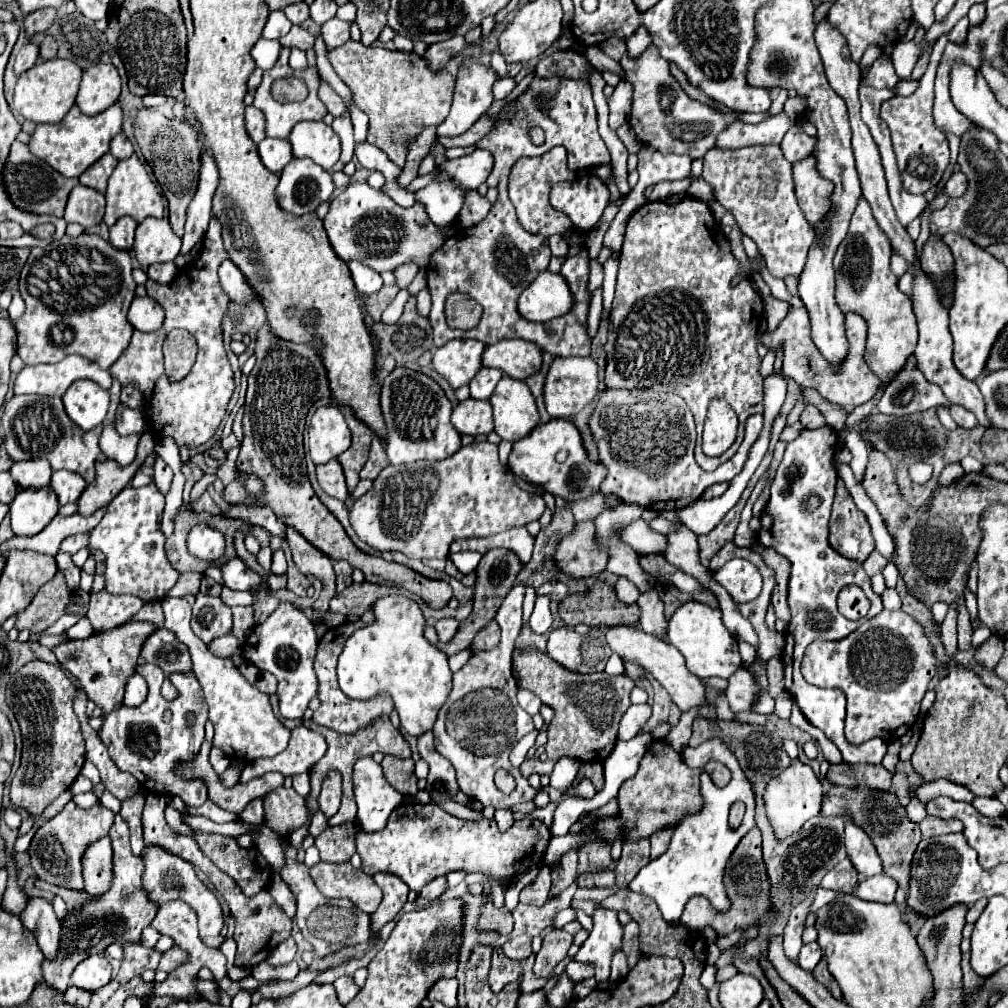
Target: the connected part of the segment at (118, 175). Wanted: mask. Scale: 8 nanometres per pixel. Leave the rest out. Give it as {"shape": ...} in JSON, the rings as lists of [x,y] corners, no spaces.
{"shape":[[[133,154],[127,160],[119,160],[117,168],[113,170],[107,186],[107,210],[103,216],[103,222],[107,226],[113,226],[121,216],[131,216],[135,218],[137,224],[141,224],[145,218],[163,218],[165,212],[164,200],[157,184],[151,180],[150,173],[144,164],[139,162],[139,158]]]}

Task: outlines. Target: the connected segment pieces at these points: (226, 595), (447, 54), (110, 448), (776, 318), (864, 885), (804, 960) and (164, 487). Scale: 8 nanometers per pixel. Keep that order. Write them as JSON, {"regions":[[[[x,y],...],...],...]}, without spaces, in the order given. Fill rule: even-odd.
{"regions":[[[[225,587],[222,588],[220,597],[229,607],[248,606],[254,602],[254,596],[250,591],[235,591]]],[[[455,36],[455,38],[451,38],[451,40],[431,44],[431,46],[427,48],[427,52],[425,52],[425,60],[427,60],[427,64],[429,64],[431,70],[435,70],[435,68],[445,68],[447,60],[449,60],[455,52],[463,50],[465,46],[467,46],[467,42],[465,42],[463,36]]],[[[107,424],[103,434],[101,434],[101,450],[107,458],[113,458],[115,462],[119,462],[121,466],[127,466],[133,462],[135,458],[135,452],[137,452],[137,442],[139,442],[141,434],[133,434],[133,436],[119,436],[115,432],[115,426],[113,424]]],[[[767,296],[765,300],[765,320],[769,322],[769,330],[775,330],[779,326],[779,322],[787,316],[787,310],[789,310],[789,304],[787,302],[781,302],[773,296]]],[[[879,874],[873,878],[863,878],[855,888],[855,896],[867,902],[891,904],[895,898],[895,890],[897,890],[895,880],[891,880],[891,876],[887,874]]],[[[811,942],[811,944],[805,944],[799,952],[799,966],[807,972],[811,972],[817,962],[821,960],[821,952],[819,952],[819,944],[817,942]]],[[[155,456],[155,464],[153,464],[153,482],[157,486],[157,490],[165,496],[171,488],[171,480],[173,480],[173,470],[159,456]]]]}

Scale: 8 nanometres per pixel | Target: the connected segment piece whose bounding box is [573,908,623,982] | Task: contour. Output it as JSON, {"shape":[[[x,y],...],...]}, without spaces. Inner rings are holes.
{"shape":[[[597,908],[593,914],[593,932],[583,942],[573,960],[587,962],[595,966],[595,980],[603,982],[611,972],[611,958],[617,950],[621,950],[623,926],[617,920],[617,912]]]}

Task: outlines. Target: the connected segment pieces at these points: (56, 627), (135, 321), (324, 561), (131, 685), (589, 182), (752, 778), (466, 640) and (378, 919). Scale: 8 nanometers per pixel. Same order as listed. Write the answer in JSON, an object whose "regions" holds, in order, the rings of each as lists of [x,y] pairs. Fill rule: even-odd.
{"regions":[[[[63,615],[53,626],[47,628],[47,630],[31,634],[30,640],[36,642],[40,637],[44,635],[59,635],[63,632],[66,632],[70,627],[76,624],[82,617],[78,615]]],[[[149,296],[135,298],[127,312],[127,320],[135,330],[151,332],[163,324],[163,308],[159,308],[159,304],[155,304]]],[[[293,528],[287,530],[287,540],[289,540],[291,552],[293,552],[295,566],[303,574],[317,576],[323,582],[323,590],[321,590],[319,598],[313,604],[315,614],[321,616],[321,622],[327,624],[327,628],[345,624],[345,620],[347,620],[345,616],[329,612],[329,602],[335,596],[335,572],[333,572],[331,558],[321,554],[319,550],[315,550],[315,546],[311,546],[299,532],[293,532]]],[[[135,674],[129,678],[127,682],[127,688],[125,688],[125,700],[123,704],[125,706],[141,706],[147,698],[147,682],[143,680],[141,674]]],[[[583,176],[555,184],[549,202],[555,210],[569,216],[575,228],[589,230],[603,216],[603,210],[609,204],[609,190],[597,176]]],[[[695,718],[693,722],[693,736],[689,740],[689,746],[699,746],[711,738],[721,738],[729,750],[737,756],[747,780],[753,784],[755,796],[763,794],[763,788],[767,784],[767,780],[775,778],[779,772],[783,772],[783,768],[787,768],[787,764],[791,764],[789,756],[783,750],[781,742],[775,742],[773,734],[769,734],[763,726],[757,724],[741,724],[741,722],[723,722],[723,720],[705,720],[705,718]]],[[[495,548],[495,550],[487,552],[487,554],[483,556],[483,560],[479,562],[479,566],[477,566],[475,602],[473,602],[473,612],[471,612],[471,616],[469,616],[465,622],[461,622],[461,626],[459,626],[459,630],[457,630],[457,634],[453,636],[451,642],[447,642],[447,644],[439,642],[439,644],[435,644],[435,646],[437,646],[443,654],[447,654],[447,656],[457,654],[457,652],[469,648],[473,636],[475,636],[485,624],[489,624],[489,622],[493,620],[493,616],[495,616],[495,612],[497,612],[497,608],[499,608],[499,604],[503,602],[505,594],[511,590],[511,586],[513,586],[517,574],[521,572],[521,568],[523,568],[523,562],[521,562],[521,560],[515,556],[515,552],[511,552],[511,550]],[[491,562],[493,562],[493,568],[491,568]],[[495,564],[497,564],[497,566],[495,566]]],[[[375,874],[373,880],[383,890],[383,900],[379,908],[371,914],[371,932],[379,932],[387,922],[397,918],[403,904],[407,902],[409,888],[397,876],[391,874]]]]}

